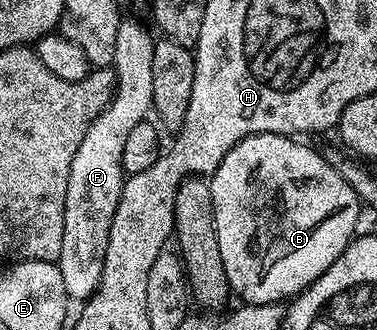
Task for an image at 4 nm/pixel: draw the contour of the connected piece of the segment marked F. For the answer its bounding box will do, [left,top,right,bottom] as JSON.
[57,17,154,301]

